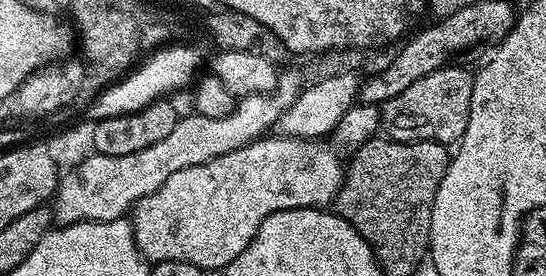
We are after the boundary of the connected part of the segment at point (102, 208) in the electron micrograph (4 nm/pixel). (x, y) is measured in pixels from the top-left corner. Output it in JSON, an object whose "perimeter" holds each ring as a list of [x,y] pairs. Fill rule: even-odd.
{"perimeter":[[[297,70],[280,72],[279,86],[271,93],[258,93],[236,100],[235,109],[225,119],[209,119],[198,115],[180,116],[177,127],[170,135],[165,135],[161,143],[145,147],[145,151],[133,151],[133,155],[101,155],[94,152],[79,166],[66,170],[59,178],[59,188],[53,198],[54,224],[72,225],[82,221],[118,221],[126,218],[135,205],[145,199],[173,171],[217,159],[229,151],[258,141],[268,131],[279,124],[281,115],[299,98],[305,88],[305,80]]]}

